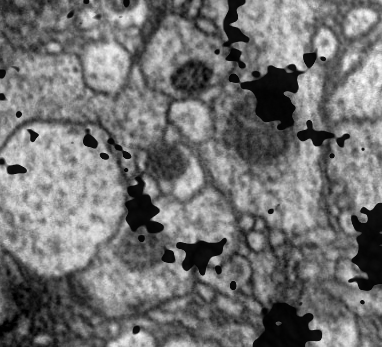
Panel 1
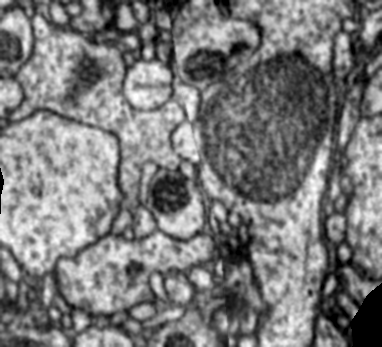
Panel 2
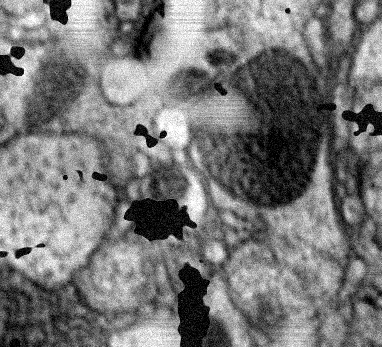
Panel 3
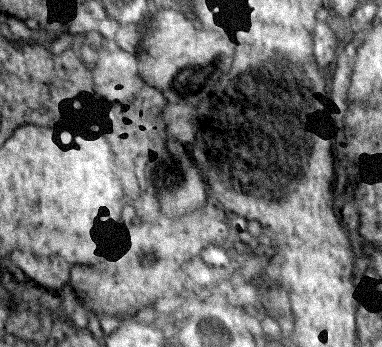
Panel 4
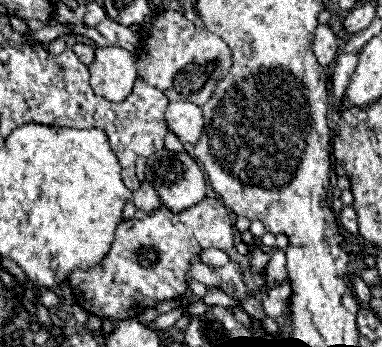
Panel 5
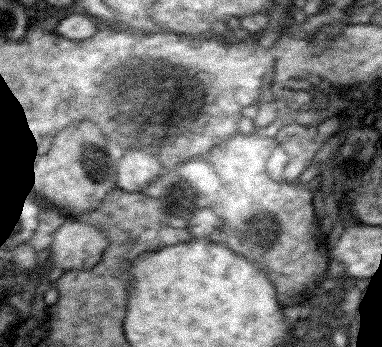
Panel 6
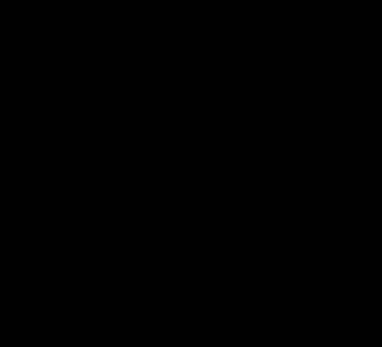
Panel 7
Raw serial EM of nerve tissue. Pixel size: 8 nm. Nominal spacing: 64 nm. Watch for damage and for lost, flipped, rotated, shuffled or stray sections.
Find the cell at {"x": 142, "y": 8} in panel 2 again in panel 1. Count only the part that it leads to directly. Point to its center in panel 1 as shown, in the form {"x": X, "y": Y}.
{"x": 86, "y": 18}

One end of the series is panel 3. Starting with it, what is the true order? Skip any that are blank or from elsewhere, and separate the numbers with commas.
3, 2, 4, 5, 6, 1

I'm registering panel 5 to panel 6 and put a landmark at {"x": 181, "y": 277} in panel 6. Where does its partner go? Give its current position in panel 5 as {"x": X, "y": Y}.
{"x": 87, "y": 174}

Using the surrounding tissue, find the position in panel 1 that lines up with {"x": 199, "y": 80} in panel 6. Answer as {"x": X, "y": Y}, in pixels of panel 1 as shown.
{"x": 285, "y": 172}

